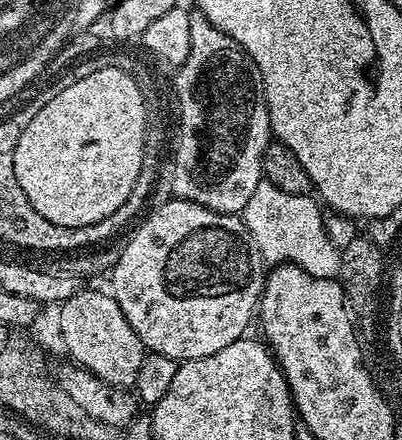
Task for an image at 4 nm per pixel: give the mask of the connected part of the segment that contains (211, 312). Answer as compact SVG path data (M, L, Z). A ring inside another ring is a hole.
M170 197L148 215L133 228L134 236L127 241L126 248L121 248L118 263L112 269L114 300L124 309L128 325L136 329L147 352L179 361L220 353L220 349L249 332L246 330L250 322L255 322L258 301L262 298L264 260L245 223L238 215L216 213L177 197Z

